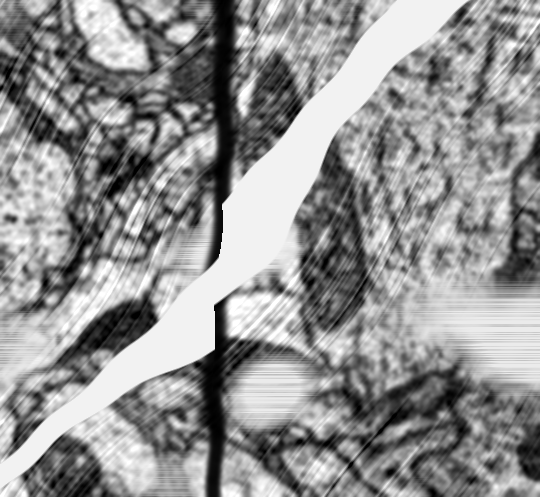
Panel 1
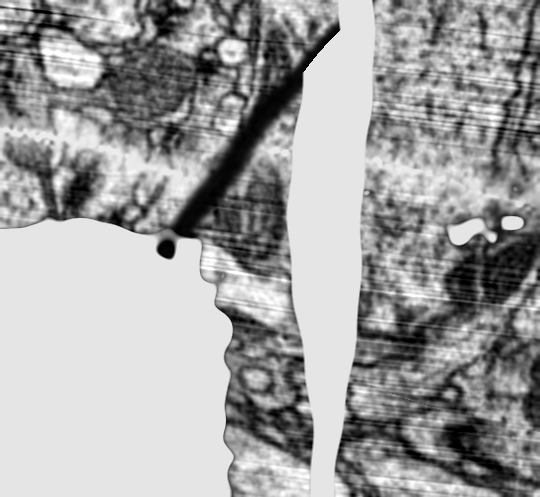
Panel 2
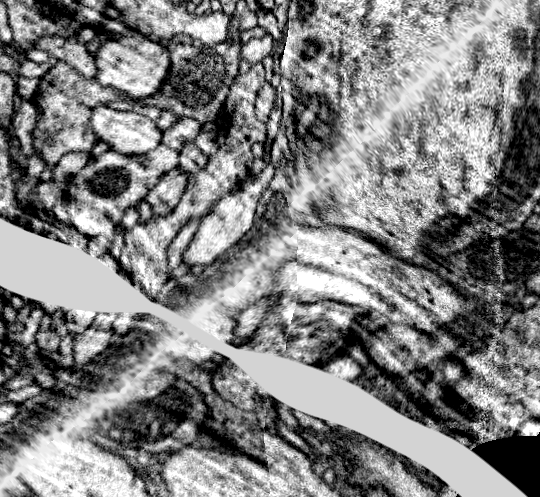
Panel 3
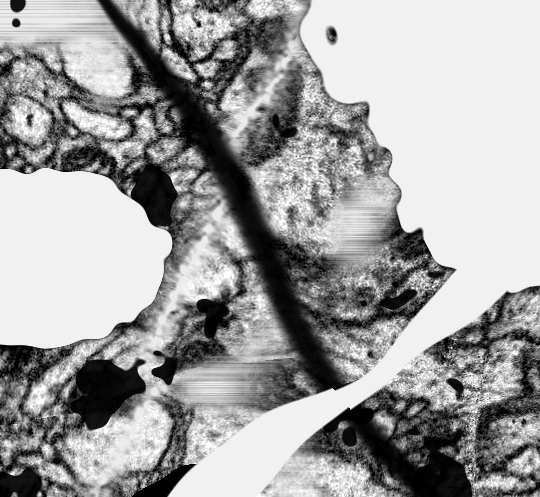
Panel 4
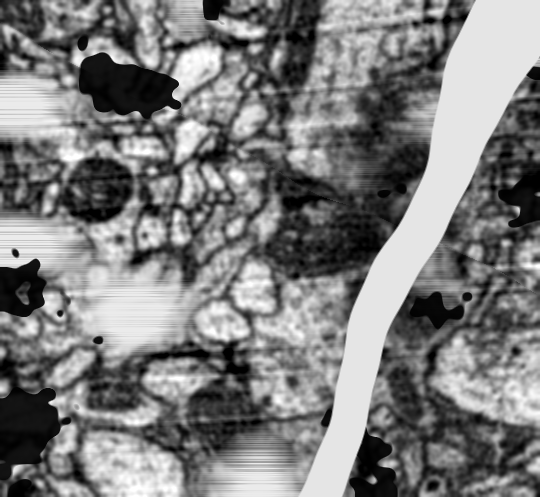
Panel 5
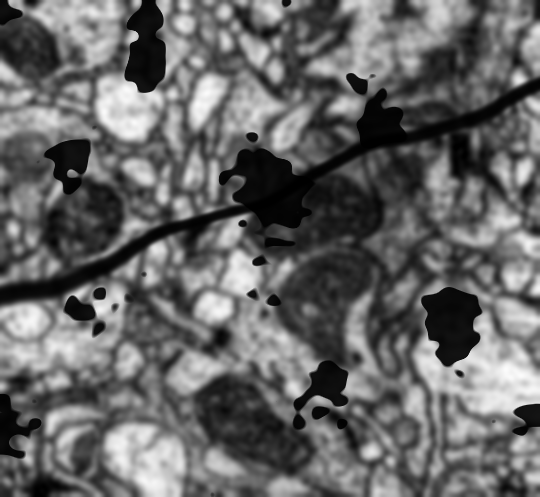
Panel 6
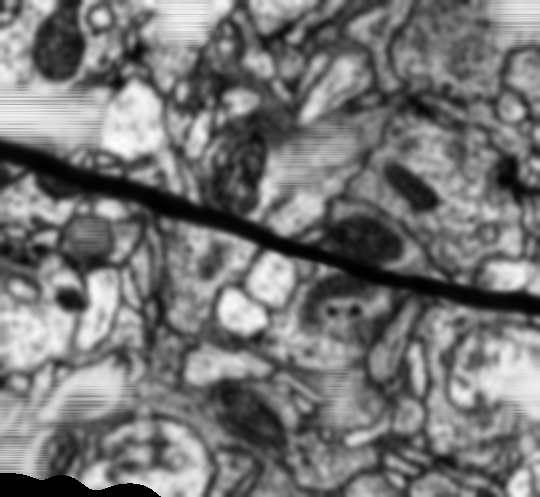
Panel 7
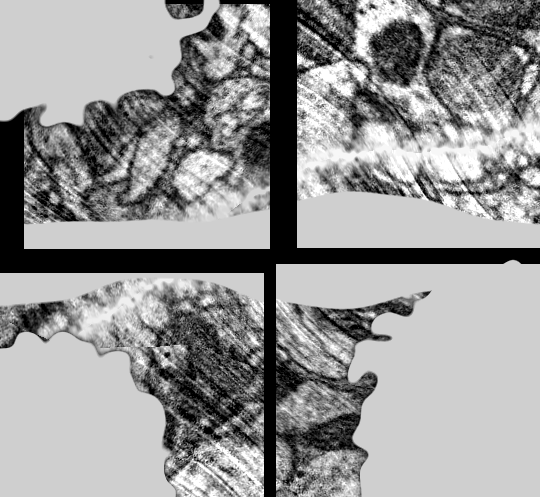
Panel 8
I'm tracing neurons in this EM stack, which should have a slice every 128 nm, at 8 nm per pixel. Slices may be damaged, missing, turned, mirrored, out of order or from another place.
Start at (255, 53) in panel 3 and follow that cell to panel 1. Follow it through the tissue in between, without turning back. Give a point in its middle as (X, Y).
(242, 37)

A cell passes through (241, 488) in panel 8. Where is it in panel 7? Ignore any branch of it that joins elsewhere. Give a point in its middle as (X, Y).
(499, 281)

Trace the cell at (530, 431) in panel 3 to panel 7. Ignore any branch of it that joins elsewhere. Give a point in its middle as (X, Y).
(527, 444)

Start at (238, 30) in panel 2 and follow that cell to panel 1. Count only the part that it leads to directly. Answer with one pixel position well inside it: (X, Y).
(244, 7)

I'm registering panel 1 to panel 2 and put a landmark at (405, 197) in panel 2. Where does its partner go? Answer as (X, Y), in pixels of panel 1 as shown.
(405, 227)

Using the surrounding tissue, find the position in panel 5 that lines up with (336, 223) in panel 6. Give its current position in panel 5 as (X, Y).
(366, 246)

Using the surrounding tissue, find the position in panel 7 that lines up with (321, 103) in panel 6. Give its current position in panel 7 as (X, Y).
(332, 105)

